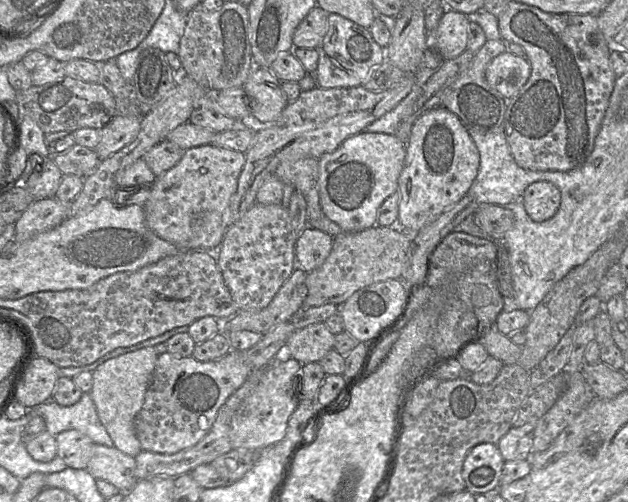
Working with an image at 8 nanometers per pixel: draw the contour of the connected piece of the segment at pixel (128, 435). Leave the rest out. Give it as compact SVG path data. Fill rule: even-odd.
M146 347L110 359L92 372L93 384L89 393L99 419L112 439L115 448L132 457L137 456L142 451L136 436L134 420L143 406L158 356L154 347Z

